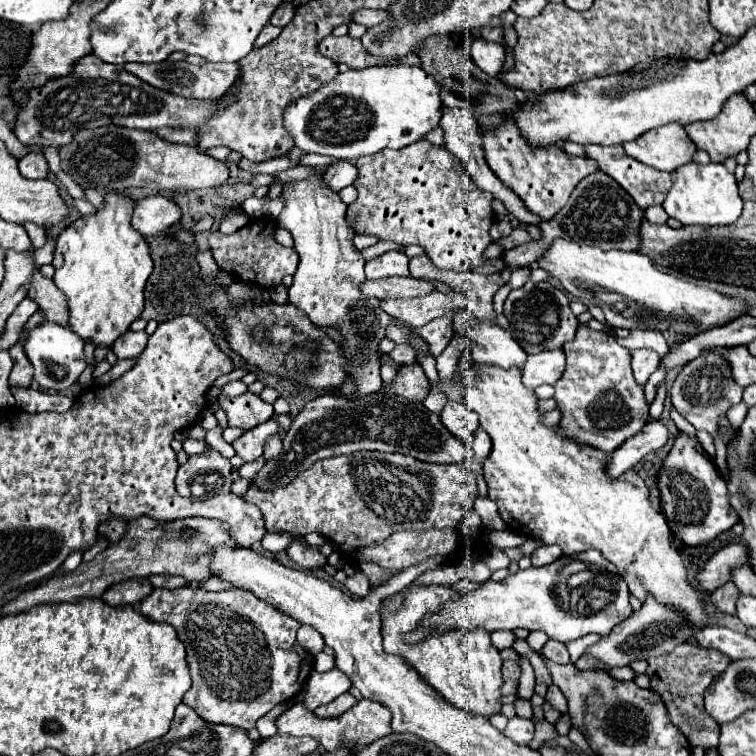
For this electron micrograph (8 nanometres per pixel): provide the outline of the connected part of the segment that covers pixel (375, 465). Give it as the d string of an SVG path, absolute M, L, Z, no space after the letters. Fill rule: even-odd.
M358 451L352 455L340 455L316 461L310 469L300 473L290 485L274 489L274 491L260 491L256 485L250 485L244 499L248 503L254 503L260 507L266 529L270 533L292 533L292 535L306 535L312 531L322 533L328 541L334 541L334 545L350 559L358 561L358 567L366 577L370 579L372 587L388 581L386 573L382 573L382 567L372 563L362 563L358 551L362 547L380 545L386 537L390 537L396 531L402 529L446 529L446 527L458 527L466 513L474 507L476 499L476 475L466 469L462 463L452 465L434 465L434 463L422 463L418 459L400 455L400 453L378 453L378 451Z

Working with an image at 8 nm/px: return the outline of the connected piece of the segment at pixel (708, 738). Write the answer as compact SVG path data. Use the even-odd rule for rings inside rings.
M684 643L684 645L678 645L678 649L674 649L672 653L650 657L648 663L650 665L646 675L650 677L654 691L662 697L672 723L686 735L688 743L692 747L700 745L704 749L718 747L720 725L704 709L704 691L726 669L730 659L720 651L698 649L696 645Z

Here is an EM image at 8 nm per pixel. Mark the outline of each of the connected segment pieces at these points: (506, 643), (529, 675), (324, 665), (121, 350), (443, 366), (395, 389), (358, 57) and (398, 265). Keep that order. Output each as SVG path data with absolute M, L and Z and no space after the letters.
M494 631L494 633L490 635L490 639L492 639L492 643L494 643L494 649L502 651L502 649L514 645L516 635L514 635L512 631Z
M520 655L521 659L521 676L518 686L518 697L530 700L534 694L535 674L533 667L526 658Z
M318 653L318 655L314 657L314 671L324 673L324 671L330 671L330 669L334 669L334 667L336 667L336 665L334 665L334 657L332 657L332 655Z
M128 331L112 345L112 351L116 353L118 359L136 359L146 349L146 343L148 343L146 331L140 331L140 333Z
M456 336L450 341L443 352L436 357L438 375L442 381L451 381L454 379L459 357L468 346L469 339L467 336Z
M412 363L412 365L402 365L398 369L398 375L394 377L392 383L386 385L386 391L402 395L408 401L424 401L424 397L430 391L430 383L422 371L422 365Z
M350 35L344 37L326 37L320 41L320 53L330 57L336 63L346 63L352 69L362 69L362 67L370 67L370 65L378 65L378 57L370 57L360 39L352 39Z
M388 251L366 263L368 279L384 279L394 275L408 275L408 257L402 251Z

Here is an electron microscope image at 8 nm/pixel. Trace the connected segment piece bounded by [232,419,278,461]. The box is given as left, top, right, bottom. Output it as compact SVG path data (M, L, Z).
M274 419L246 431L238 441L234 441L234 449L236 449L236 455L242 457L244 461L254 461L262 455L262 447L264 447L264 441L278 433L278 423Z

